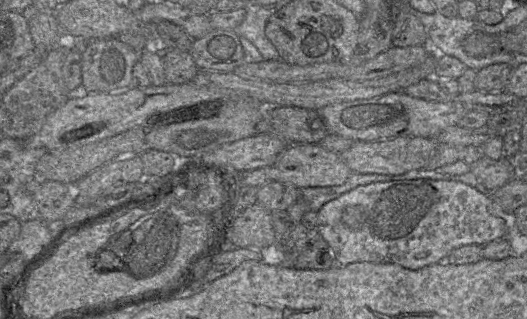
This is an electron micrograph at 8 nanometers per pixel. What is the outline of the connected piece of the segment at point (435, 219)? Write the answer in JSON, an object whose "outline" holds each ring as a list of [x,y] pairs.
{"outline":[[[412,179],[373,182],[361,185],[324,204],[317,212],[318,231],[333,251],[334,265],[356,262],[394,263],[417,270],[445,261],[455,248],[502,239],[508,231],[508,216],[502,213],[492,197],[467,184],[454,180]]]}

